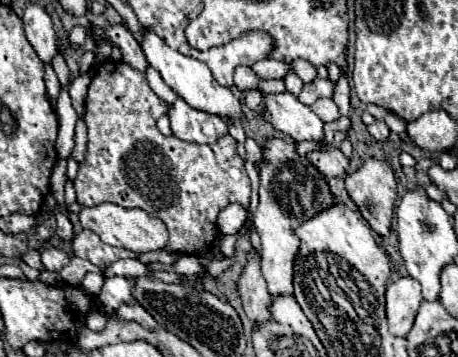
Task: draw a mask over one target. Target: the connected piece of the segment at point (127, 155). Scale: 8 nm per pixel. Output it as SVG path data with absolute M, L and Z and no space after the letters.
M106 60L98 66L86 96L84 122L88 128L88 150L74 180L78 202L82 206L112 202L122 208L142 208L166 224L170 232L170 242L166 246L168 250L180 254L204 254L210 250L210 244L218 234L218 212L230 202L238 202L248 208L250 178L246 174L244 160L236 152L236 140L230 134L222 136L216 144L200 146L194 142L184 142L174 136L164 136L156 128L160 116L164 116L164 100L152 92L140 70L116 60Z

